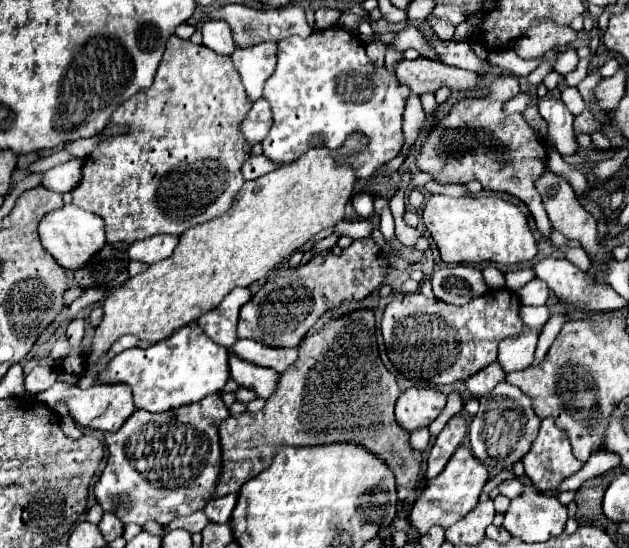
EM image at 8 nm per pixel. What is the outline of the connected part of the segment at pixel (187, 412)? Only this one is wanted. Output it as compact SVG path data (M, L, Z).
M220 393L200 403L184 405L166 413L138 409L116 433L104 433L108 463L94 485L96 501L106 513L114 513L124 525L148 519L168 525L180 515L206 507L214 497L222 473L222 449L218 427L230 417Z

